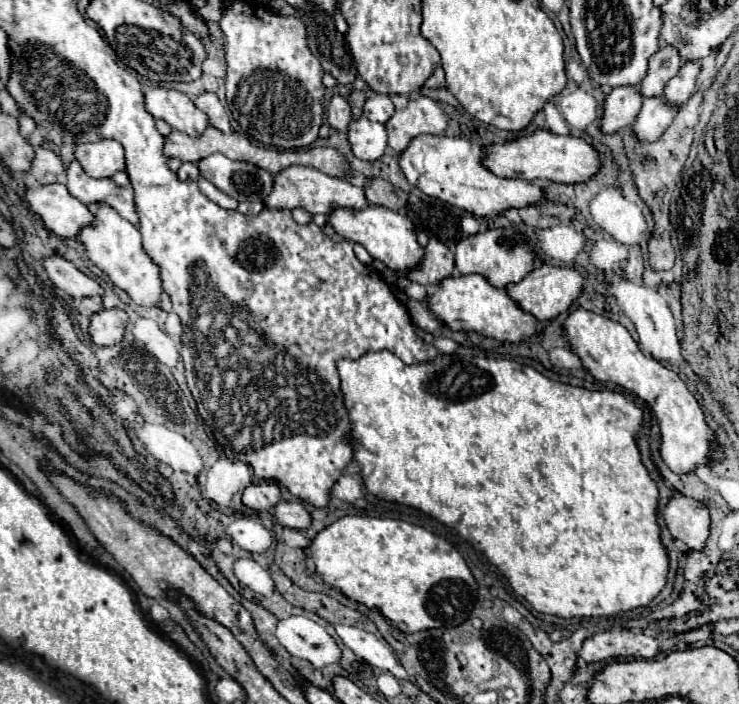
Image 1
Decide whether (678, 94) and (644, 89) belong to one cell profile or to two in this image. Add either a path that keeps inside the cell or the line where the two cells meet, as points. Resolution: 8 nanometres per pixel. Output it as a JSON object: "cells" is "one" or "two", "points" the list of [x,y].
{"cells":"two","points":[[663,96],[663,91],[665,90],[667,83],[673,77],[675,77],[675,75],[677,75],[679,69],[681,68],[682,62]]}

